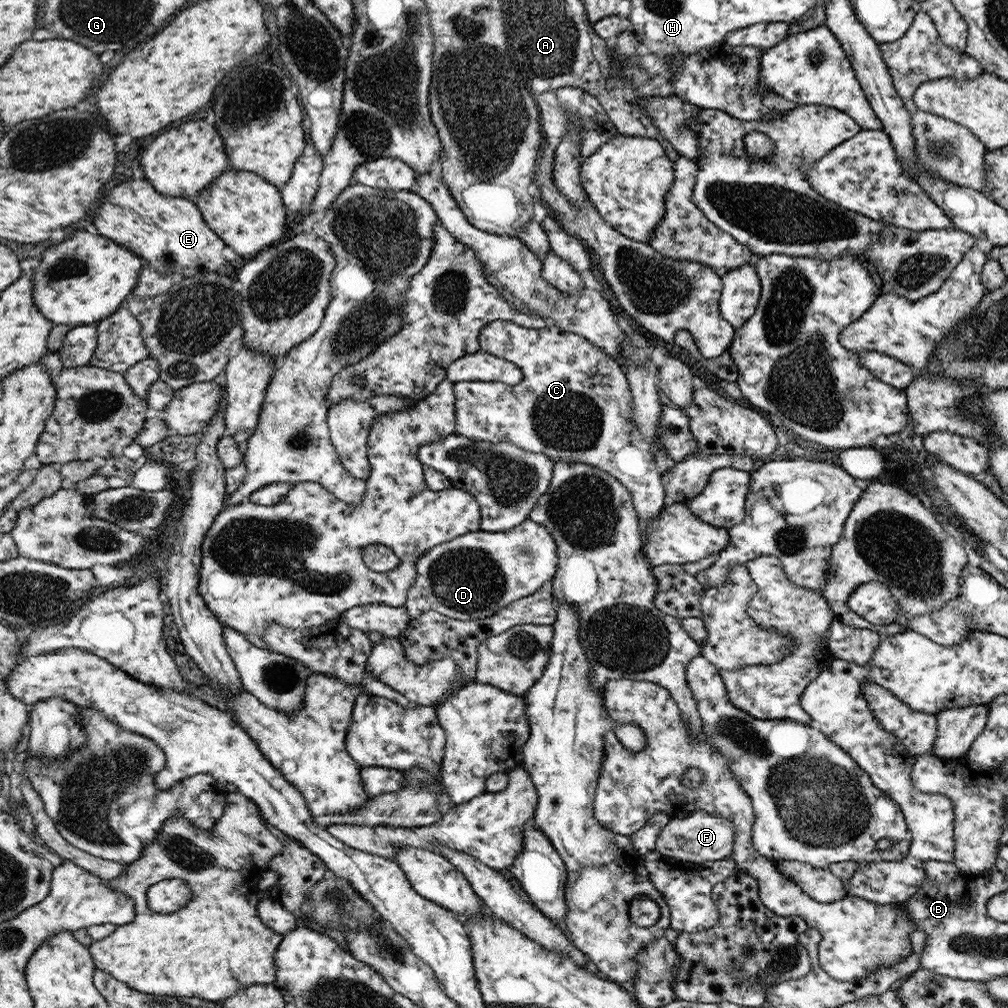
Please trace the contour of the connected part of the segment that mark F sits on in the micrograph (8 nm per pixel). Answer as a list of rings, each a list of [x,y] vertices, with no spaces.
[[[692,811],[686,816],[672,818],[660,831],[655,850],[661,855],[696,864],[707,860],[731,858],[735,844],[735,826],[726,817],[706,811]]]

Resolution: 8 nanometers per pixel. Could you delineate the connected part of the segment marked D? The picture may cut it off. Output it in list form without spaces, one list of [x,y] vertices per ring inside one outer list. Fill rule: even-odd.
[[[526,519],[525,523],[505,532],[474,532],[450,543],[431,548],[417,561],[417,581],[405,602],[408,616],[419,617],[423,612],[436,611],[456,620],[488,618],[518,599],[533,595],[545,582],[552,582],[557,573],[557,542],[546,527]]]

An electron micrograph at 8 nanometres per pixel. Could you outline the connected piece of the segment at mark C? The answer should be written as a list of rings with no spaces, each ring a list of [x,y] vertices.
[[[495,320],[492,323],[486,324],[486,326],[482,328],[480,345],[482,351],[497,356],[498,358],[503,358],[508,362],[513,362],[521,370],[523,377],[522,380],[515,385],[504,384],[502,381],[466,381],[454,383],[453,388],[456,390],[456,432],[474,440],[490,441],[493,443],[499,443],[502,441],[514,443],[521,449],[526,449],[528,452],[545,454],[554,460],[554,462],[579,462],[591,464],[595,467],[604,469],[621,481],[621,483],[632,493],[633,505],[636,509],[636,514],[640,517],[641,532],[645,533],[646,530],[648,530],[648,526],[654,522],[654,519],[658,519],[660,512],[662,512],[662,508],[666,508],[666,493],[661,473],[656,470],[654,450],[651,448],[649,442],[645,440],[645,436],[641,433],[637,424],[633,421],[633,393],[625,369],[622,368],[622,366],[619,365],[609,353],[604,352],[594,343],[586,340],[586,337],[574,334],[573,332],[568,332],[553,323],[551,323],[550,326],[541,329],[531,329],[518,326],[517,324],[505,320]]]

